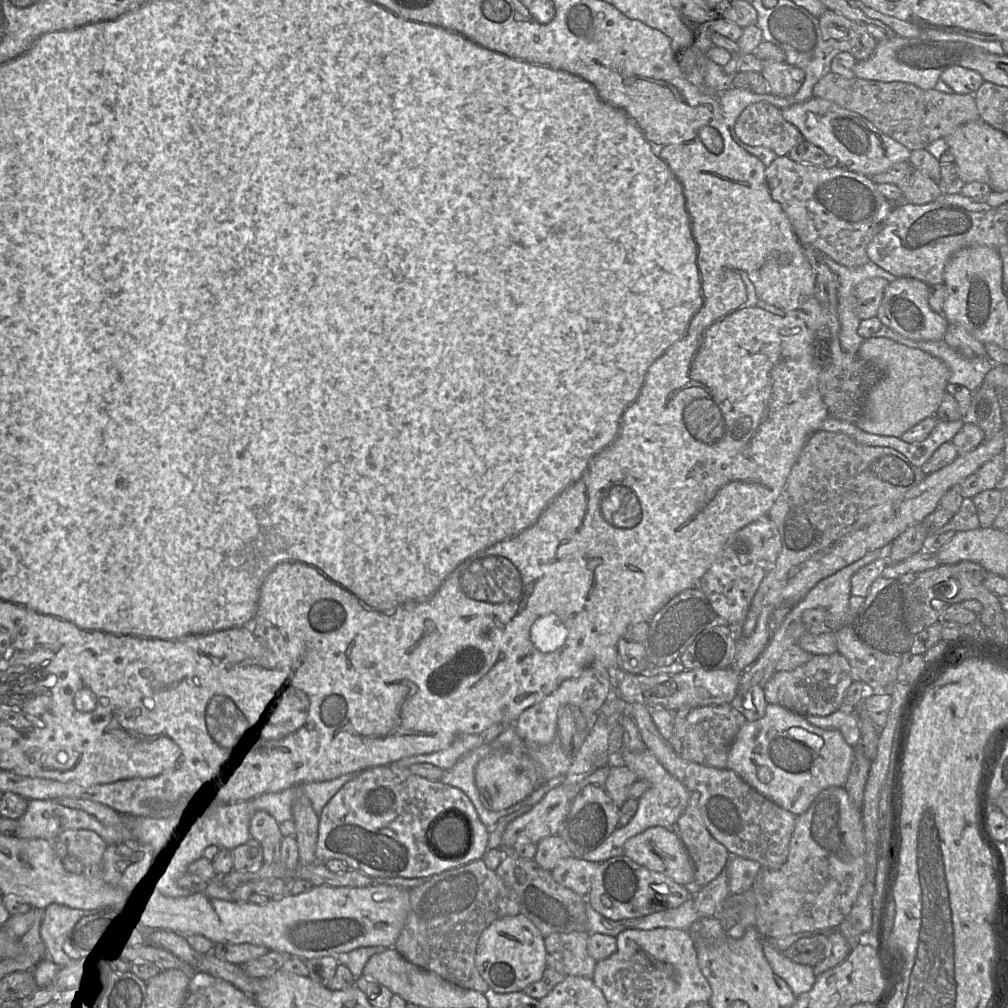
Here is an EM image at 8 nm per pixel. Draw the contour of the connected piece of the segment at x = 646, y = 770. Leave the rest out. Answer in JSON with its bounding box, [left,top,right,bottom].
[582,747,690,863]

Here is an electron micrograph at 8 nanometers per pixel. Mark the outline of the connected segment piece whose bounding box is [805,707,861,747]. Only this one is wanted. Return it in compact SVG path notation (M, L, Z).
M840 708L828 716L805 716L807 721L822 729L836 729L841 732L845 741L857 747L861 741L859 716L856 708Z

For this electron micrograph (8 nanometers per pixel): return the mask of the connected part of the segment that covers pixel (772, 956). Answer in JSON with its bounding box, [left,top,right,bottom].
[762,937,817,997]

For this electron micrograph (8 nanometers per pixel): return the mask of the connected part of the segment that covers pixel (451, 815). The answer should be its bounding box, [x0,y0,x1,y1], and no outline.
[317,764,490,879]

